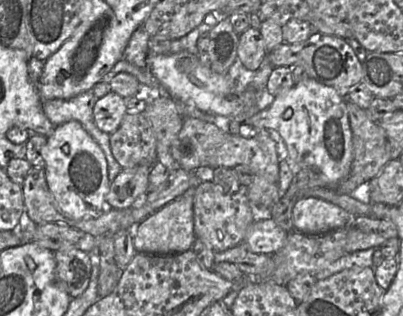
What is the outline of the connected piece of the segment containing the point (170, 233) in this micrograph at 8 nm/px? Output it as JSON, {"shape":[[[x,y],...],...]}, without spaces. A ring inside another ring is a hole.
{"shape":[[[194,187],[140,222],[132,231],[134,248],[139,254],[168,255],[191,250],[196,236],[194,233],[193,200]]]}

